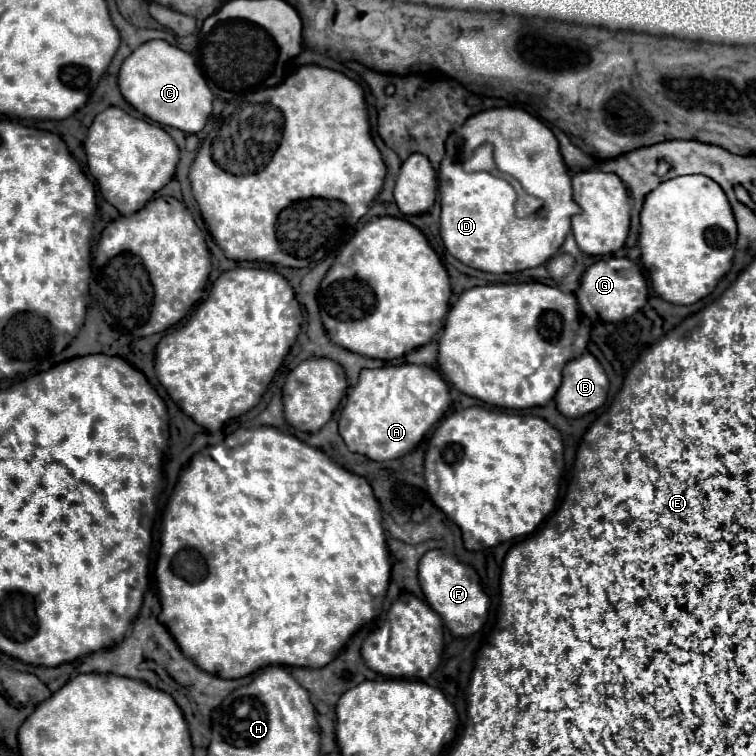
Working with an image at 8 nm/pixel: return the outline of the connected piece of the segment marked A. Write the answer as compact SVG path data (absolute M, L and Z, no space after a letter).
M386 364L381 369L363 369L359 383L349 389L339 419L339 433L353 453L361 453L373 461L397 459L419 445L449 405L451 397L447 383L427 365Z

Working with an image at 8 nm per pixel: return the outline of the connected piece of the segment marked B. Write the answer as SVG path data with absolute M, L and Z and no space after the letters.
M585 353L565 365L555 403L565 417L581 417L605 403L607 389L609 381L601 363L591 353Z

